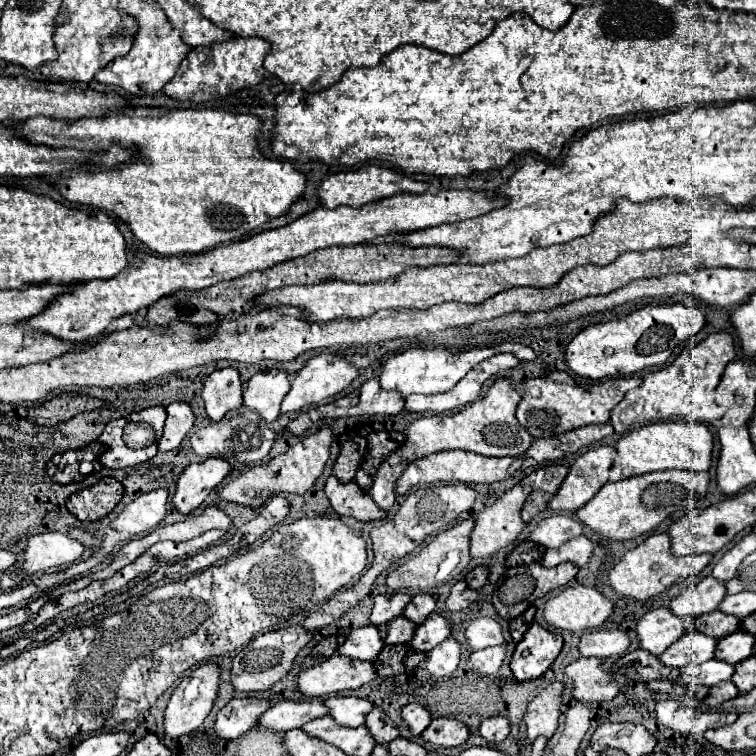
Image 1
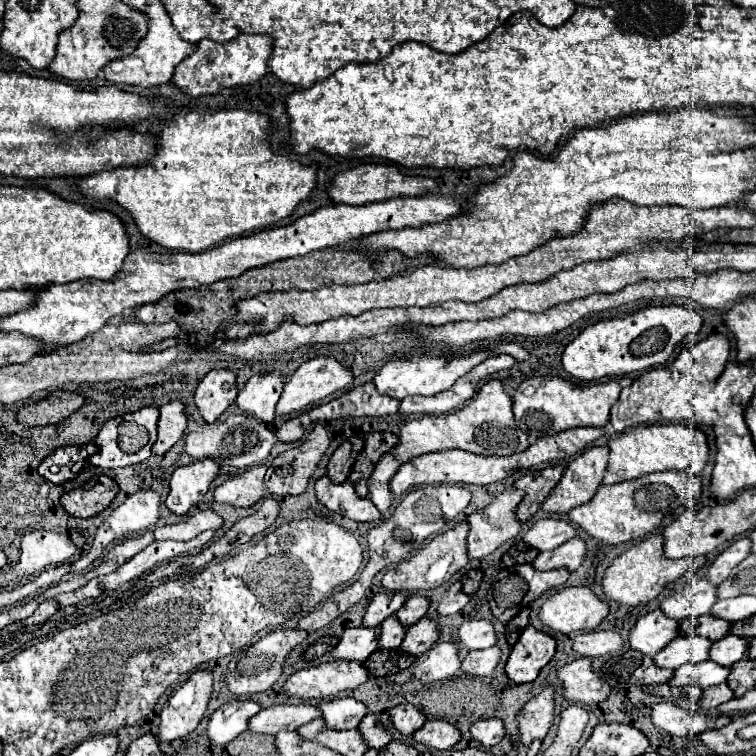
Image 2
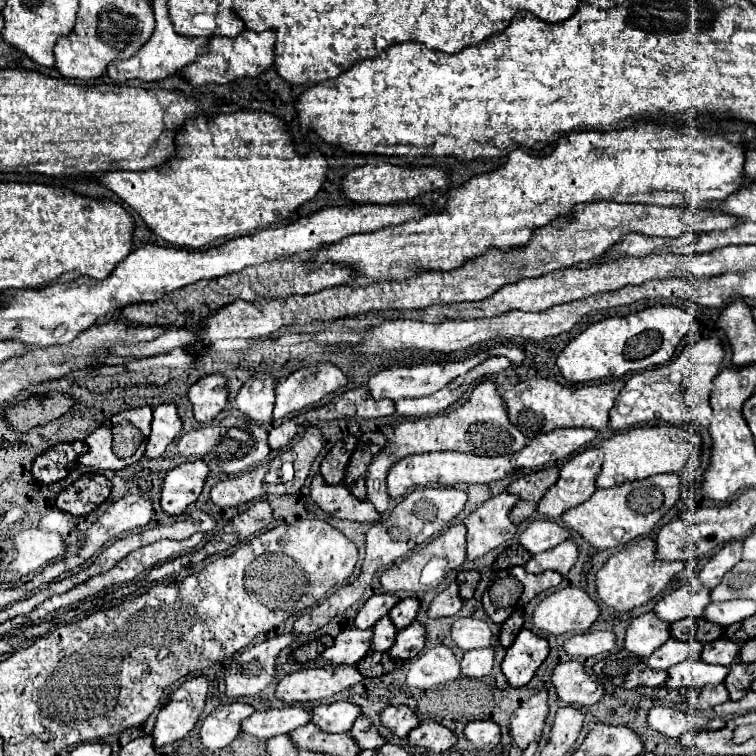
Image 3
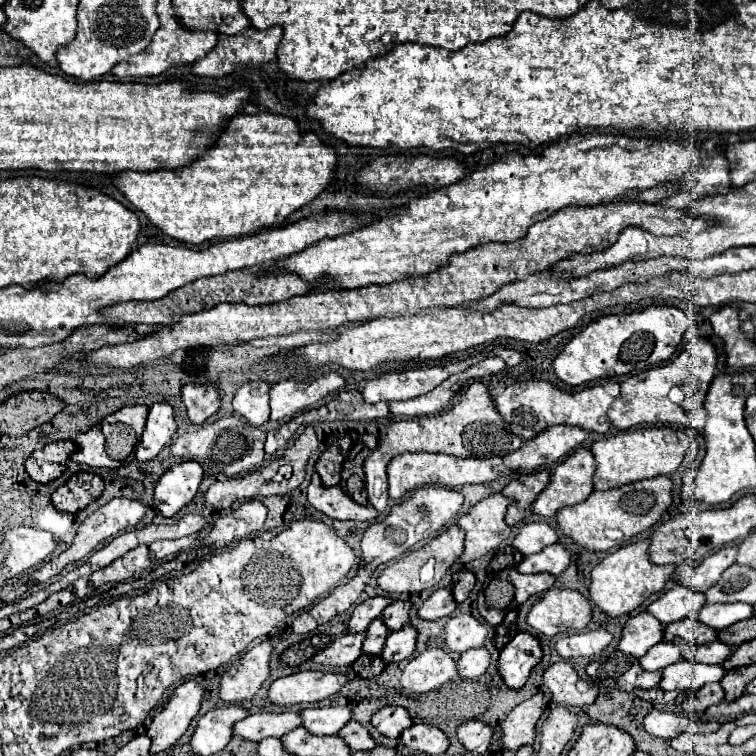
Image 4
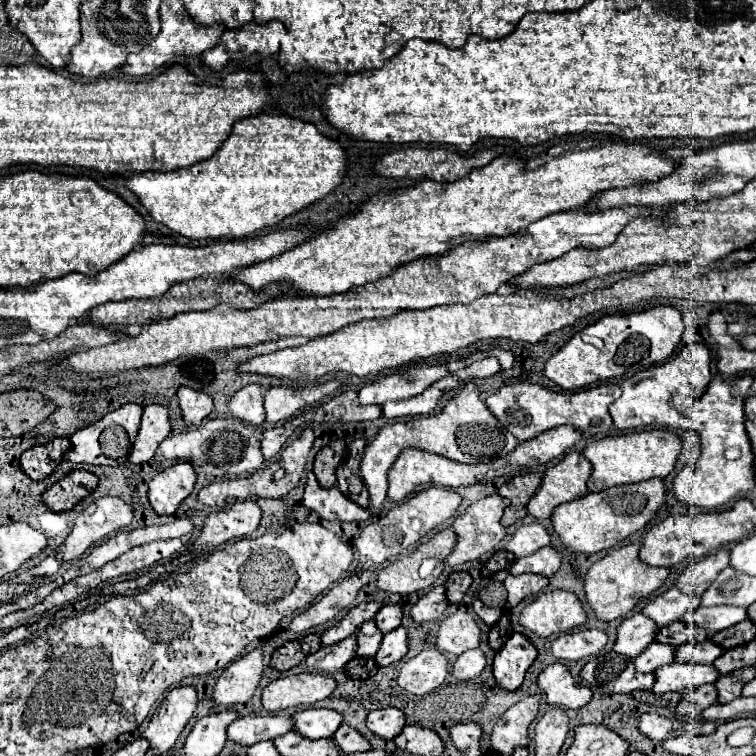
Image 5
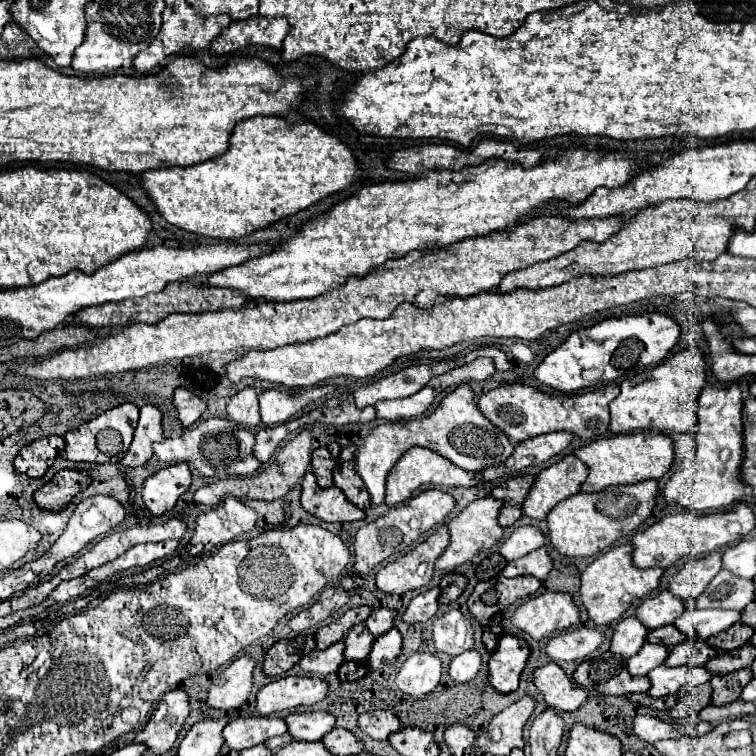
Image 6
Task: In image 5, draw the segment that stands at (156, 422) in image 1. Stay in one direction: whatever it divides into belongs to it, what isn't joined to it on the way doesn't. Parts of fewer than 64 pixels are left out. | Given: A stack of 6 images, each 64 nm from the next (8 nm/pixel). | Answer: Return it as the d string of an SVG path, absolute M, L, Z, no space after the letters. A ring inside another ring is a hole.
M124 404L124 406L120 406L118 410L106 414L106 416L98 422L98 426L104 430L104 428L108 428L108 426L112 426L112 424L120 424L120 426L126 428L126 432L130 434L130 438L134 438L136 432L138 432L138 428L140 428L142 412L144 412L144 408L138 406L138 404Z

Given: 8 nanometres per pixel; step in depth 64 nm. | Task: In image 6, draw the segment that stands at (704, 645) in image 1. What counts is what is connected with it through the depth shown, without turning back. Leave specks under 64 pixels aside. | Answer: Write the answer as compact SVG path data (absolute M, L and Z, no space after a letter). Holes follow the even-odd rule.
M644 644L642 650L638 652L638 656L632 656L626 664L628 664L630 674L644 676L652 668L662 666L666 658L668 658L668 648L666 646L660 646L660 644Z

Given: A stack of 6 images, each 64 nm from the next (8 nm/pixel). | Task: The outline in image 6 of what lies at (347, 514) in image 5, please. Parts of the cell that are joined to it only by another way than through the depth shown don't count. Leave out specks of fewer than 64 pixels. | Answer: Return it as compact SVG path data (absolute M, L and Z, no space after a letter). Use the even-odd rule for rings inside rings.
M306 472L302 482L302 506L310 514L326 522L354 522L364 520L364 510L356 508L340 488L320 488L312 472Z

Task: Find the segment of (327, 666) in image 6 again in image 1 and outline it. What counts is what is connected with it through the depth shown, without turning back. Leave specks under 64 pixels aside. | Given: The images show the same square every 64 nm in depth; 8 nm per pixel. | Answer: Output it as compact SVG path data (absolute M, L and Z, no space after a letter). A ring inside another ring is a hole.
M370 624L364 628L356 628L346 636L344 646L338 648L338 654L356 660L374 660L384 648L384 638L386 638L386 624L384 626Z

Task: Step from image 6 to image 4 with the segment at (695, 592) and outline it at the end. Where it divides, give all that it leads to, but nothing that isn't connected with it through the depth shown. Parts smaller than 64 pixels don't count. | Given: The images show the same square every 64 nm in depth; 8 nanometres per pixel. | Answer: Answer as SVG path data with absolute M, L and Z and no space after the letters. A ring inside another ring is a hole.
M726 546L708 556L700 566L696 566L694 572L684 580L684 586L698 592L706 592L708 588L712 588L712 584L720 580L722 572L734 562L736 562L736 546Z

